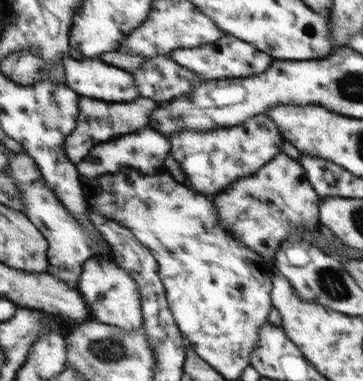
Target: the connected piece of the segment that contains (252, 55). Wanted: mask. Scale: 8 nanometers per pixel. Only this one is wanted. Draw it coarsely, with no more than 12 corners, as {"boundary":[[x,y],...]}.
{"boundary":[[229,33],[170,57],[207,81],[249,78],[276,61]]}

